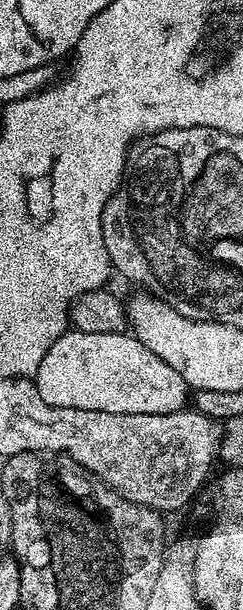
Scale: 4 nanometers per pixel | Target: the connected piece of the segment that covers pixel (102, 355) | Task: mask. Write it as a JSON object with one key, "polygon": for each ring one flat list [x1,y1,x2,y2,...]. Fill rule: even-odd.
{"polygon":[[67,329,45,353,34,383,41,398,52,407,84,408,116,415,168,415,185,409,190,400,190,387,184,378,128,332,90,333]]}

